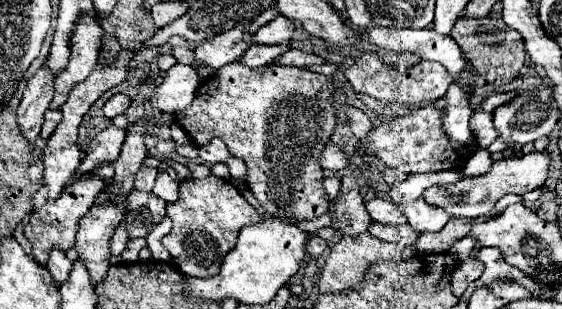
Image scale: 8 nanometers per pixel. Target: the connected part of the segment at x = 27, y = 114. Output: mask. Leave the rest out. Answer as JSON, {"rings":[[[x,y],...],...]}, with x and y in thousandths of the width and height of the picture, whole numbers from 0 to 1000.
{"rings":[[[84,204],[73,210],[73,223],[59,243],[59,256],[48,269],[41,327],[34,333],[30,379],[34,379],[34,424],[41,443],[62,463],[69,443],[73,405],[77,405],[77,366],[84,359],[91,314],[94,314],[94,236],[84,223]]]}

